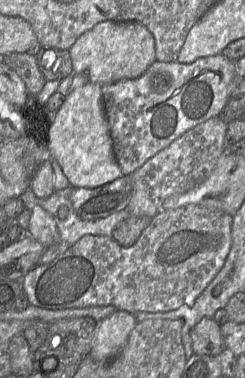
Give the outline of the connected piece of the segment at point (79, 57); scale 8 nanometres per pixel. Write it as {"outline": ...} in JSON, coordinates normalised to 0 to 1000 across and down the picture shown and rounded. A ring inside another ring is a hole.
{"outline":[[[420,56],[335,90],[282,132],[298,190],[351,198],[359,214],[404,225],[457,222],[498,212],[555,209],[584,198],[641,156],[624,90],[563,58]]]}

